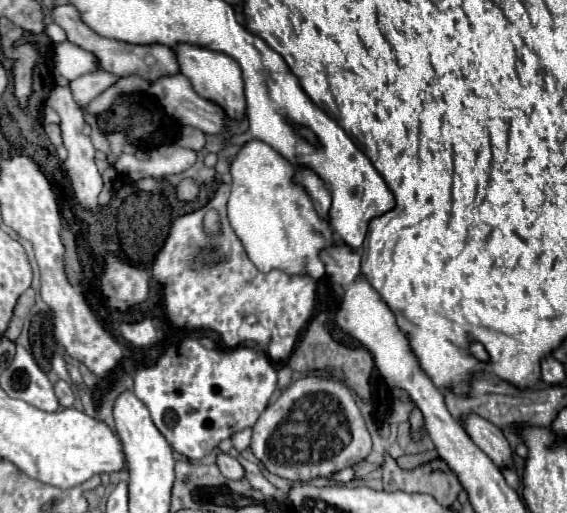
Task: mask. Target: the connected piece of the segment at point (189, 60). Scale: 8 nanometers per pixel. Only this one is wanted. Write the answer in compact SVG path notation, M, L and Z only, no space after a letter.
M177 43L175 47L171 47L175 51L177 63L181 73L191 81L193 89L205 97L215 101L217 105L221 105L227 113L229 119L241 119L245 113L245 93L243 93L243 75L241 75L241 67L239 63L221 53L221 51L211 51L207 47L201 45L191 45L191 43Z

